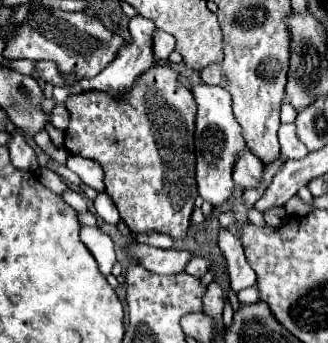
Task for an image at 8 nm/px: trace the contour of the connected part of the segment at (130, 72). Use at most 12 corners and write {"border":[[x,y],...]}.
{"border":[[129,20],[133,40],[103,74],[53,88],[61,104],[69,94],[101,90],[123,96],[153,66],[155,24]]}

